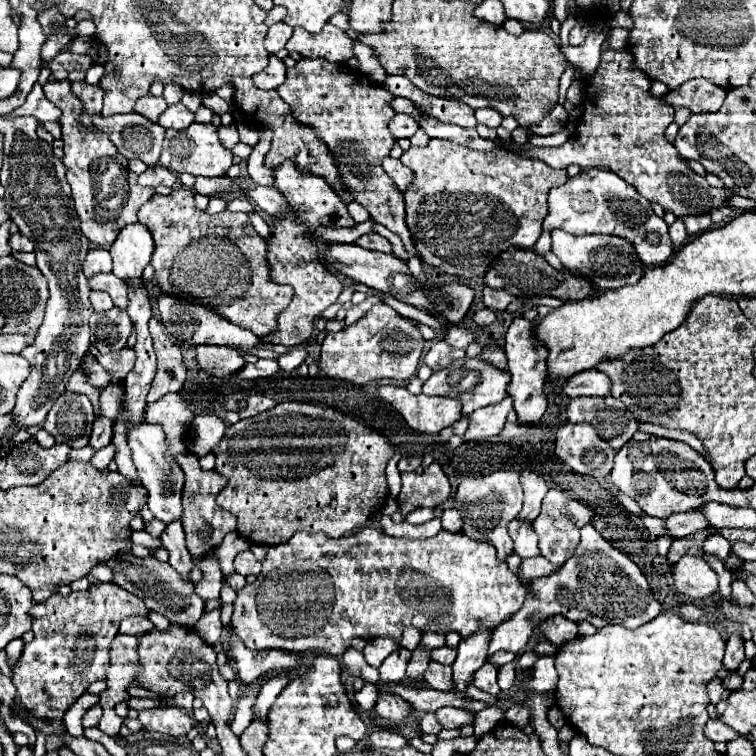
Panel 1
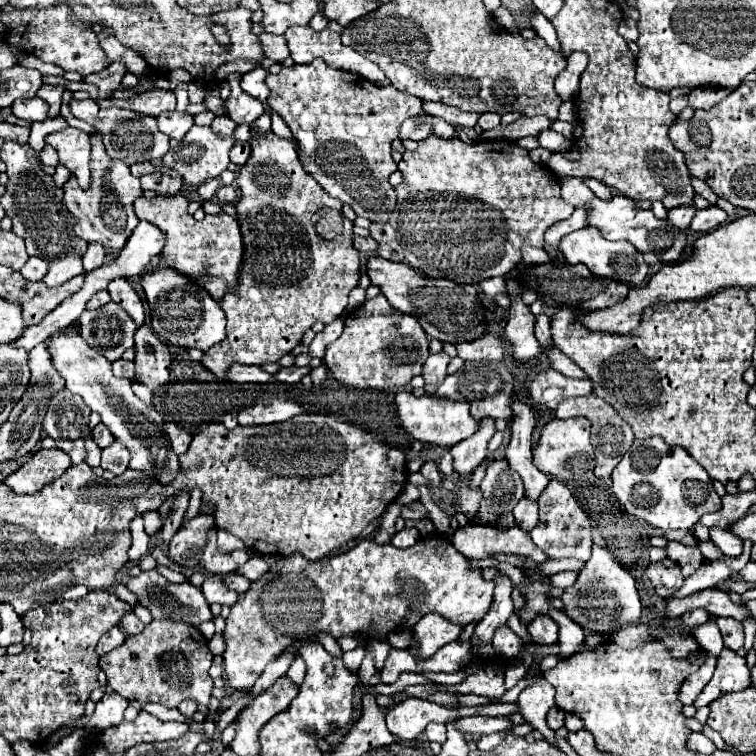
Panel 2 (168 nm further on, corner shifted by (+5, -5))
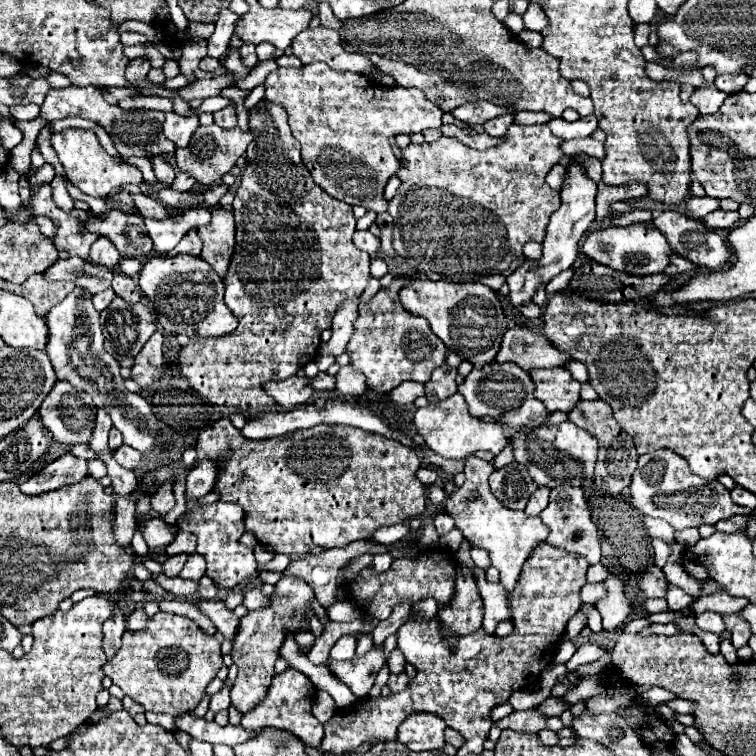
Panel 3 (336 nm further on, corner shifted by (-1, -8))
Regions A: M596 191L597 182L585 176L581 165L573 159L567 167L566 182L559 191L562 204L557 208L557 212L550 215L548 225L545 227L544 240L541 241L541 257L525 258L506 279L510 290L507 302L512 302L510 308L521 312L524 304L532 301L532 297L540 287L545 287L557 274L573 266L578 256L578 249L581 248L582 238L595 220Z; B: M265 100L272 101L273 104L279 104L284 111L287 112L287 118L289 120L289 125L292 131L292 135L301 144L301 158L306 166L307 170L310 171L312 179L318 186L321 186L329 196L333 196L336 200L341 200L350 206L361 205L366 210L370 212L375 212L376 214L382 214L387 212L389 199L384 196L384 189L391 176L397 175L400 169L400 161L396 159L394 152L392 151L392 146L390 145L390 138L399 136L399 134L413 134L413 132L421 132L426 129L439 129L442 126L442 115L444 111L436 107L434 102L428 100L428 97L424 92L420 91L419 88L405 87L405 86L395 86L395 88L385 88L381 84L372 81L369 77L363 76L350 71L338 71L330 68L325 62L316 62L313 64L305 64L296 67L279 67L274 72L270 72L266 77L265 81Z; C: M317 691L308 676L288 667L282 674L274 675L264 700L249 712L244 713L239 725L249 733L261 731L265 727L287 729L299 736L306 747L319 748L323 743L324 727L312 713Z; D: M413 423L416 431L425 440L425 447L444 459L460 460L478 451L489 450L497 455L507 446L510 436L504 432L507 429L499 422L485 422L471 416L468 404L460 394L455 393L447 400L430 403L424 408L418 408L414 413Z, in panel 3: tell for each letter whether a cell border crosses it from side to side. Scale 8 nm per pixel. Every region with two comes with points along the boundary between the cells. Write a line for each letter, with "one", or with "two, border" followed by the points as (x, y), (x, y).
A: one
B: one
C: one
D: one

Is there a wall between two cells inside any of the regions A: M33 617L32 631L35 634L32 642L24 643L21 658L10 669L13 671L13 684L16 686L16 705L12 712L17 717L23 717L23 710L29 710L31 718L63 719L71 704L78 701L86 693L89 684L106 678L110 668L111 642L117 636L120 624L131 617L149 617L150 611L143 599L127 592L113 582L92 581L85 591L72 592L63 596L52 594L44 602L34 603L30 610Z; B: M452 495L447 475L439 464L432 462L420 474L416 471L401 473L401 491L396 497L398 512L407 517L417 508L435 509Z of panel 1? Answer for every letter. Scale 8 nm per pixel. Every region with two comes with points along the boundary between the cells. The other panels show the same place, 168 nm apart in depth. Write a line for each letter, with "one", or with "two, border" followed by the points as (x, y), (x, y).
A: one
B: one

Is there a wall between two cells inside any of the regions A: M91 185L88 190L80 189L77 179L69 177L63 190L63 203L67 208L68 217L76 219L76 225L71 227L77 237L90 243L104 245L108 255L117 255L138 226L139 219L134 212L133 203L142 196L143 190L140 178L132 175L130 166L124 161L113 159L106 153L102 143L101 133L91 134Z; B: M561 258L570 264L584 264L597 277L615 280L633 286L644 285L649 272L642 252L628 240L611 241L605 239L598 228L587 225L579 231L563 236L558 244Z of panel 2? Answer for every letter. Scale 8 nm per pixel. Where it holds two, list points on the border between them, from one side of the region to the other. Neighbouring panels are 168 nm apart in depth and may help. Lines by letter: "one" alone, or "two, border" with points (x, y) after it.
A: one
B: one

